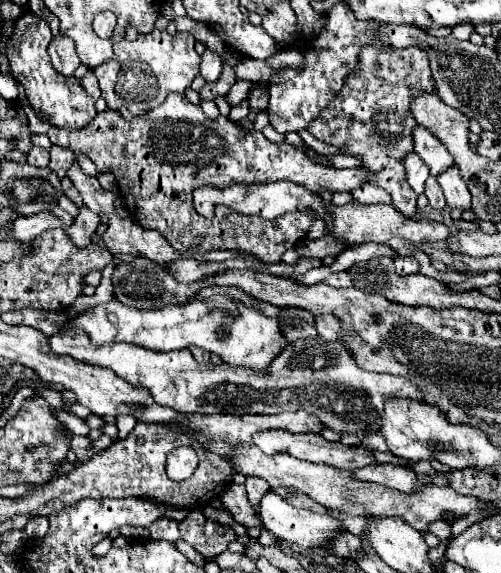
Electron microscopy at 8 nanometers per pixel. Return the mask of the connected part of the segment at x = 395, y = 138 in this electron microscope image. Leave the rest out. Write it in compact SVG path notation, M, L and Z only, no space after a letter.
M362 48L360 68L348 74L344 88L328 108L324 108L324 116L308 128L318 140L342 146L344 154L360 156L364 166L376 172L376 180L372 182L392 196L394 208L404 212L404 216L416 214L416 194L406 182L402 158L412 152L412 128L416 126L416 120L410 112L410 100L418 90L434 90L432 70L424 50L404 48L376 52L374 48Z

